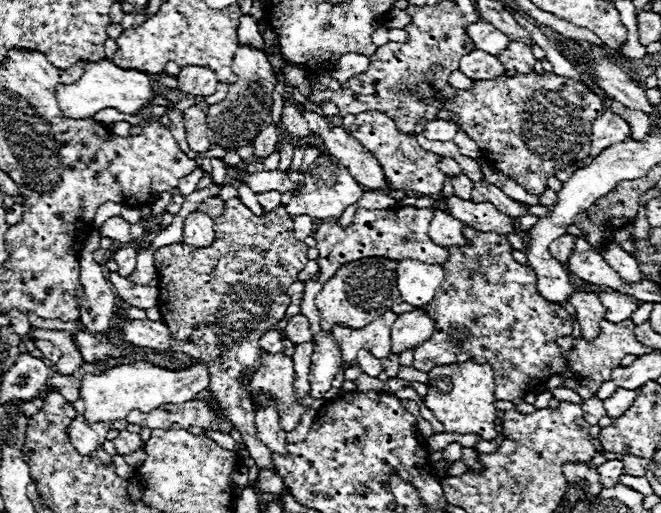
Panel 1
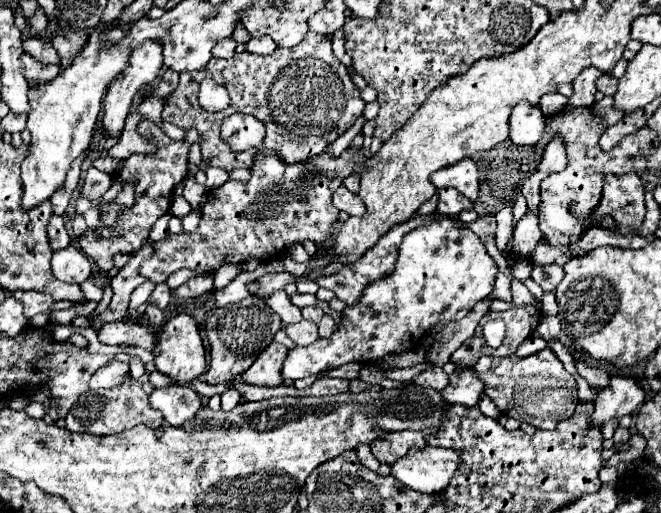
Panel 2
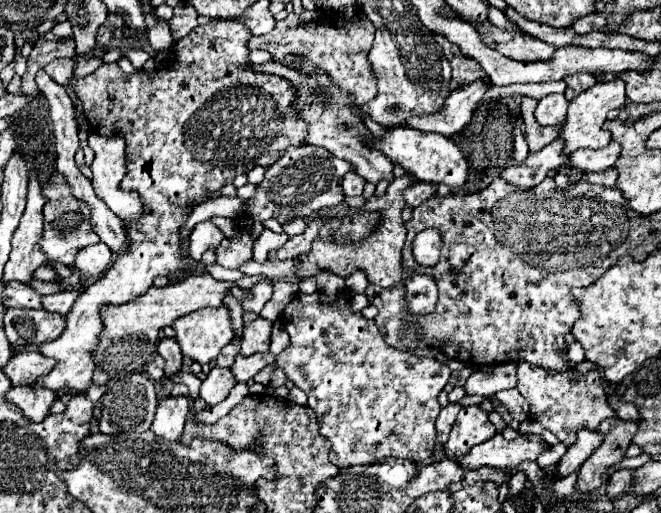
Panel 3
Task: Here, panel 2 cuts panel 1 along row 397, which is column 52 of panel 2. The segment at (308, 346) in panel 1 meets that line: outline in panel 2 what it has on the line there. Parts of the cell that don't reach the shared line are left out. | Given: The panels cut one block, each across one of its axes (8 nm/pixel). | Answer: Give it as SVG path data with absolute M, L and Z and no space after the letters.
M24 292L22 304L24 304L24 316L30 320L36 314L48 312L52 308L54 300L52 300L52 296L48 296L44 292Z

